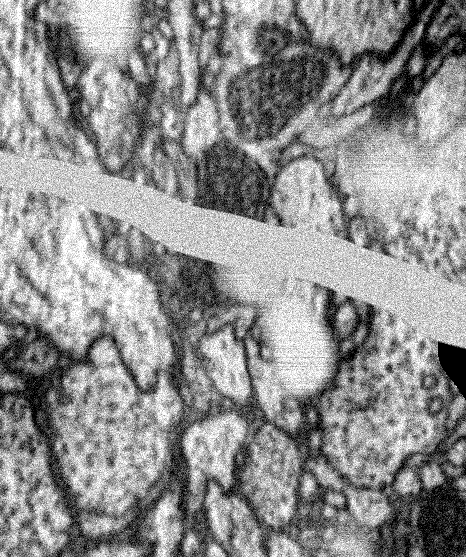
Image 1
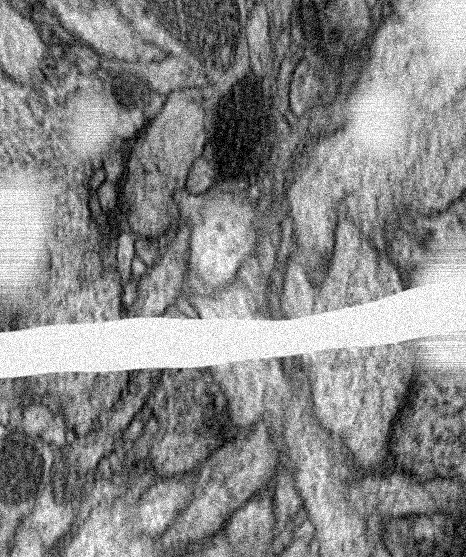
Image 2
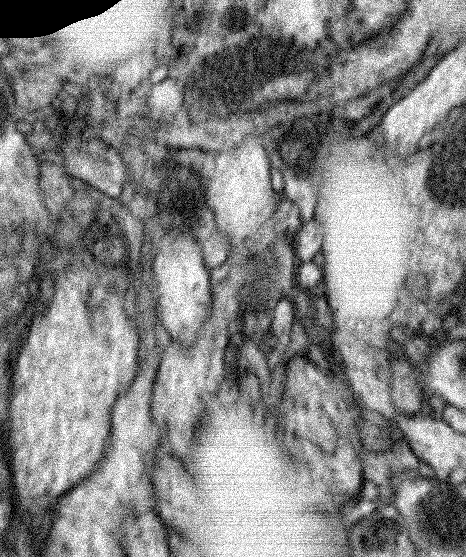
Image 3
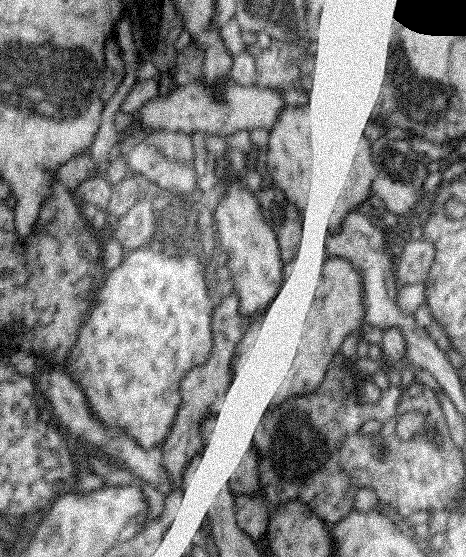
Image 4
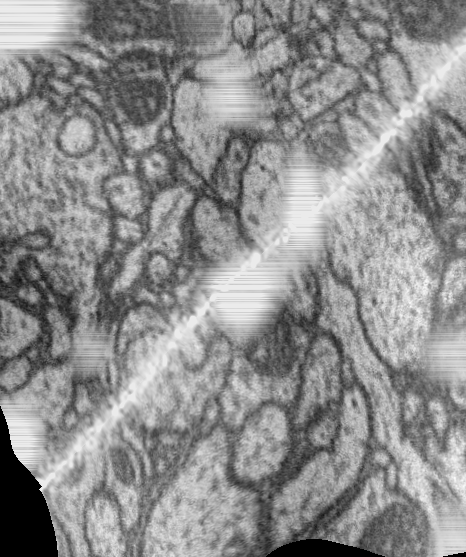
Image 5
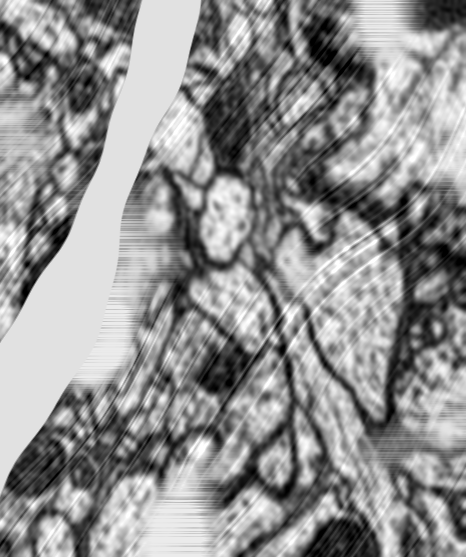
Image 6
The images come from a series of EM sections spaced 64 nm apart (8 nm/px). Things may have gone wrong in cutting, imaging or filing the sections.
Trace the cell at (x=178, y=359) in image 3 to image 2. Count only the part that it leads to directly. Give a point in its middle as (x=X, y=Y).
(x=252, y=378)

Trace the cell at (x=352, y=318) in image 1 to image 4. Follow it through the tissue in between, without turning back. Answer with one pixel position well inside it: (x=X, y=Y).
(x=411, y=295)

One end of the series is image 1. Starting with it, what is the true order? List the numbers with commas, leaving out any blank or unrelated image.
1, 2, 6, 3, 5, 4

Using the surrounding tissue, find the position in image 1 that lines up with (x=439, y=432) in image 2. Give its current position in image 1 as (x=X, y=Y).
(x=23, y=513)

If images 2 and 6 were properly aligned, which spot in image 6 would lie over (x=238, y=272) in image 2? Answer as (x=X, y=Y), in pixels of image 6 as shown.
(x=236, y=256)

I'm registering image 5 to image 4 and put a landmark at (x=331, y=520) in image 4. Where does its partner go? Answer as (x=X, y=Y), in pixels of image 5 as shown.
(x=241, y=421)

